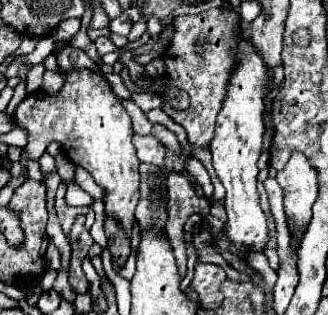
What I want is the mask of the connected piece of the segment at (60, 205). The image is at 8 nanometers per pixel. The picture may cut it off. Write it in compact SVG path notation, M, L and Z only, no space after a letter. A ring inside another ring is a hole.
M59 184L55 197L55 210L66 236L69 235L72 224L77 215L87 215L88 208L85 206L72 207L65 201L66 184Z

